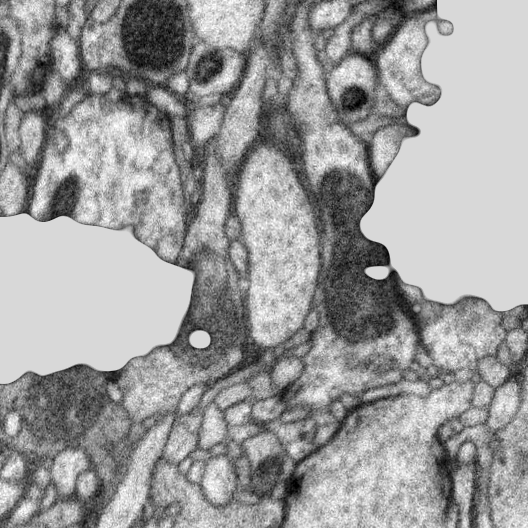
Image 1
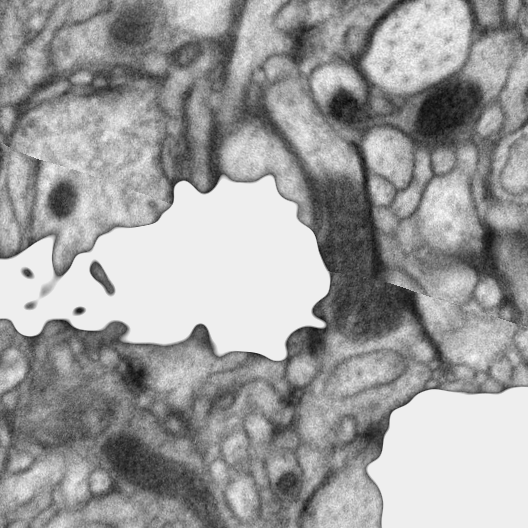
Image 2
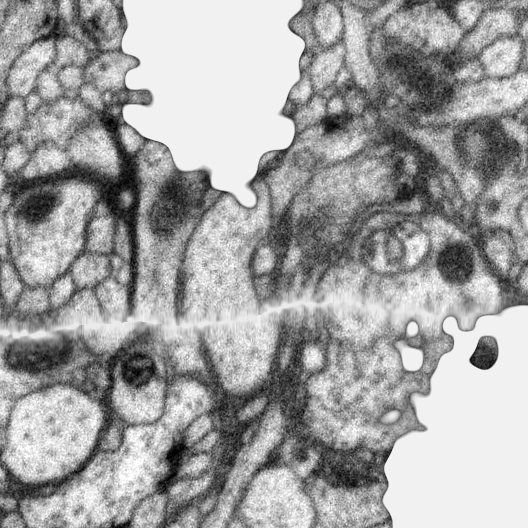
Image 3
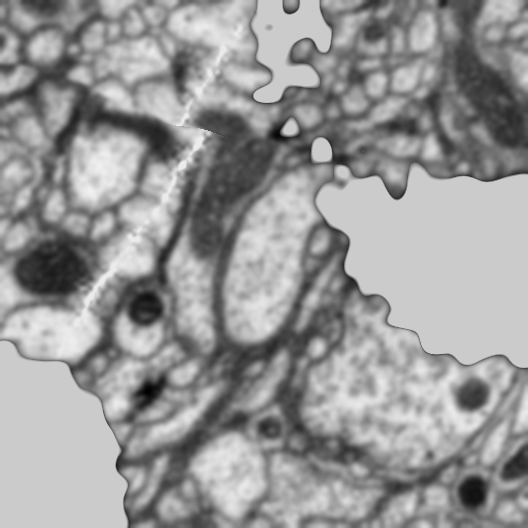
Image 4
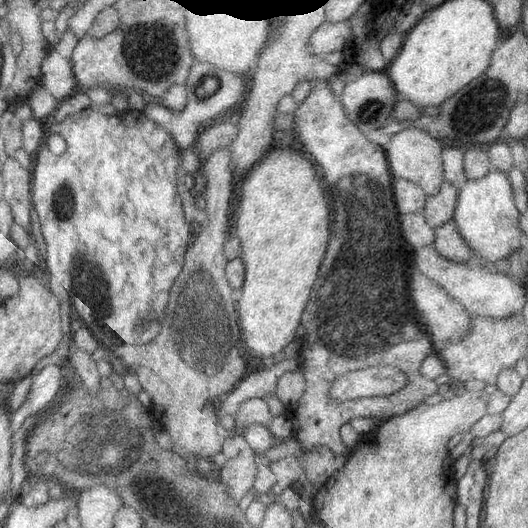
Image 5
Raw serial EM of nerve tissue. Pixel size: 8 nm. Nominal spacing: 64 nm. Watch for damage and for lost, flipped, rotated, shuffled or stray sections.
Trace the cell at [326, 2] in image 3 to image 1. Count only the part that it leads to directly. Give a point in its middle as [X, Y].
[219, 483]

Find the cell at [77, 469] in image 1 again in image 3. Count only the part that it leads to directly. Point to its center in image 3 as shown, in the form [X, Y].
[502, 57]

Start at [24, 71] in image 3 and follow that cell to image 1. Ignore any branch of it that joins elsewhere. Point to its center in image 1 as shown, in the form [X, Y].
[506, 401]

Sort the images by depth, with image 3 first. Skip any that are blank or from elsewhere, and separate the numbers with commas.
3, 4, 2, 5, 1

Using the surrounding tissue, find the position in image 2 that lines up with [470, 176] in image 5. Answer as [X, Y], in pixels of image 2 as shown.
[436, 170]

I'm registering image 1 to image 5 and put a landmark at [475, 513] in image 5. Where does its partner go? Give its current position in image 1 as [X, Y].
[467, 507]

